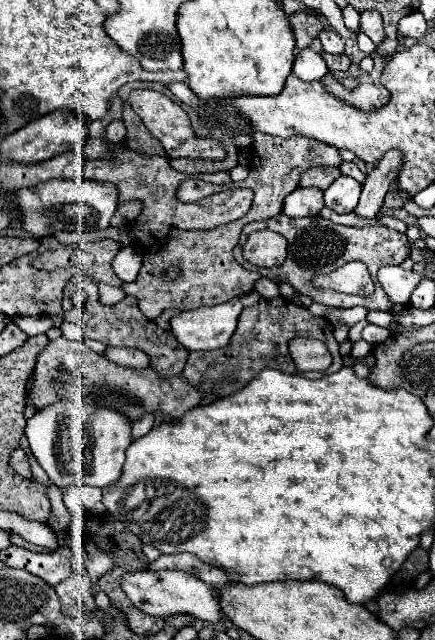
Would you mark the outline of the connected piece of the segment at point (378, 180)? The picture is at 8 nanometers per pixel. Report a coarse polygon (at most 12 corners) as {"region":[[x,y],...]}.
{"region":[[390,150],[366,176],[358,216],[376,218],[402,168]]}

